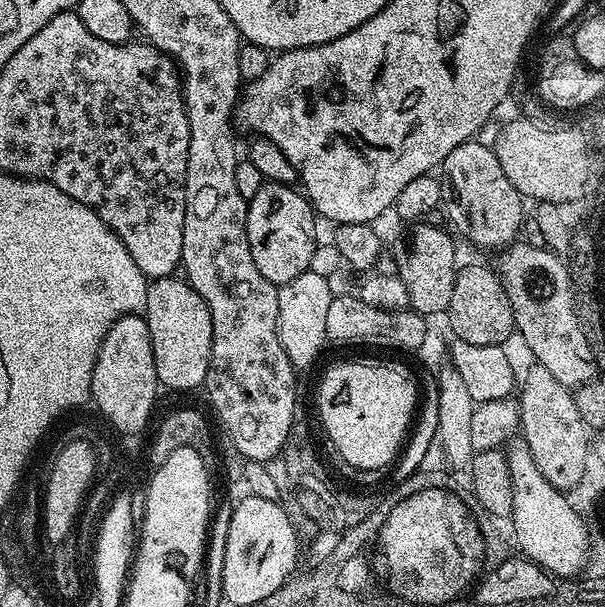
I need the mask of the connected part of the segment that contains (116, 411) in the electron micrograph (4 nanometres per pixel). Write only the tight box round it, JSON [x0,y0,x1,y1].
[91,315,156,432]

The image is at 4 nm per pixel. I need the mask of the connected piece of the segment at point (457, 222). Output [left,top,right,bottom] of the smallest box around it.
[441,138,524,250]

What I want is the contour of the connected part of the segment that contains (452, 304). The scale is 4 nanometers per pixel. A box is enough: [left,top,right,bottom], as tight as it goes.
[446,264,516,346]

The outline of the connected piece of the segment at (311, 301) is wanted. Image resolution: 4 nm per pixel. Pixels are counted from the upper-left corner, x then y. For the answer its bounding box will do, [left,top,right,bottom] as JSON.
[277,270,334,369]

